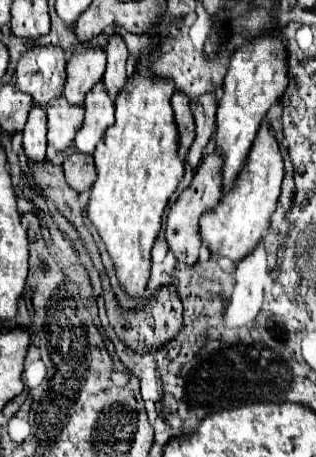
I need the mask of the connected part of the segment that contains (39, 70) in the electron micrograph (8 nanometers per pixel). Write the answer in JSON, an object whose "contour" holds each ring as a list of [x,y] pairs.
{"contour":[[[54,45],[32,47],[24,51],[16,65],[16,85],[32,95],[34,103],[48,107],[48,101],[62,95],[66,81],[64,51]]]}

